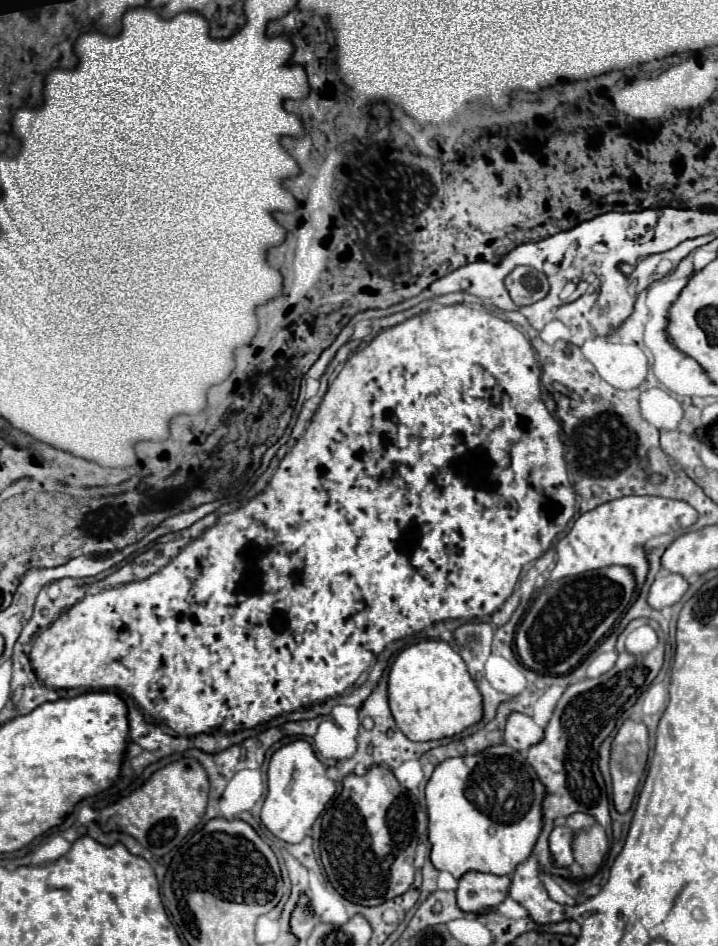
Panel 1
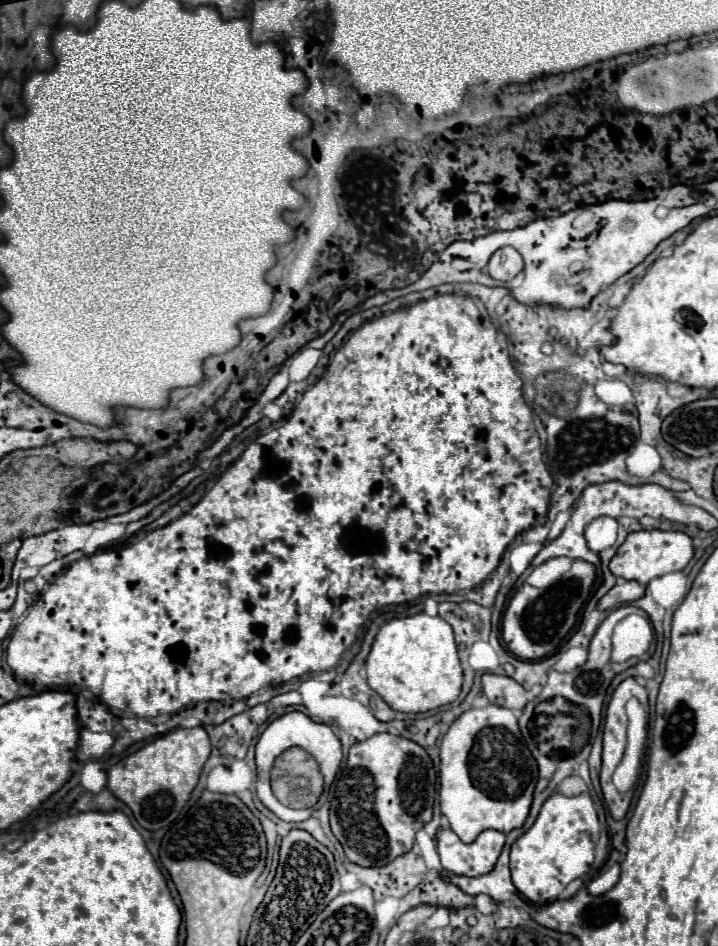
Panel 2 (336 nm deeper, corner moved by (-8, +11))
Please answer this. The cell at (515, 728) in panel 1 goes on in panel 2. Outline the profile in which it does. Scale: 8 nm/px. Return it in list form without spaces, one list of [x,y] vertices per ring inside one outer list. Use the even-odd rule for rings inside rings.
[[[484,674],[482,676],[482,692],[492,704],[522,710],[526,706],[526,690],[510,676],[500,674]]]

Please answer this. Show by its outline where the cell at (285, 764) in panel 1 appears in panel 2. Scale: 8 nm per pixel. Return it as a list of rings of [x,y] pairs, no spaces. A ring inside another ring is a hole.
[[[286,712],[284,716],[272,720],[266,730],[260,734],[258,738],[258,744],[256,744],[256,772],[258,772],[258,778],[256,778],[256,794],[260,798],[260,802],[272,810],[280,820],[286,820],[286,822],[302,822],[302,820],[308,820],[312,816],[310,810],[292,810],[292,808],[286,808],[284,804],[280,804],[274,794],[272,794],[272,788],[270,788],[270,768],[272,768],[272,762],[288,748],[292,746],[300,746],[302,750],[310,752],[318,766],[320,766],[320,772],[324,774],[324,780],[330,784],[334,780],[334,776],[338,774],[340,770],[340,762],[342,762],[342,744],[338,740],[338,736],[332,732],[332,728],[328,724],[322,724],[322,722],[314,722],[312,718],[308,718],[306,714],[302,712]]]

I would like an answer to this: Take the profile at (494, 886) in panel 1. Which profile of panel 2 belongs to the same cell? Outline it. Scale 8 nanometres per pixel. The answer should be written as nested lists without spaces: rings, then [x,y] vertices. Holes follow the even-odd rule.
[[[440,828],[436,842],[442,868],[460,876],[488,874],[502,852],[504,838],[498,830],[486,830],[474,842],[464,844],[452,830]]]

